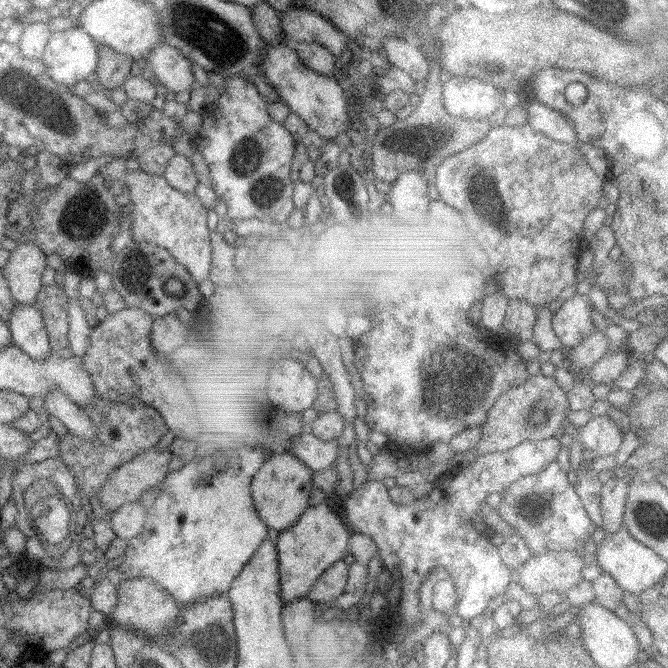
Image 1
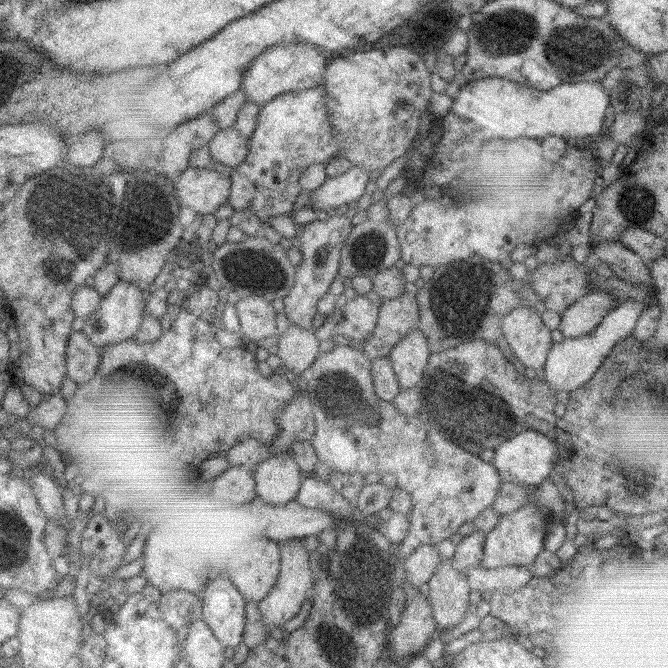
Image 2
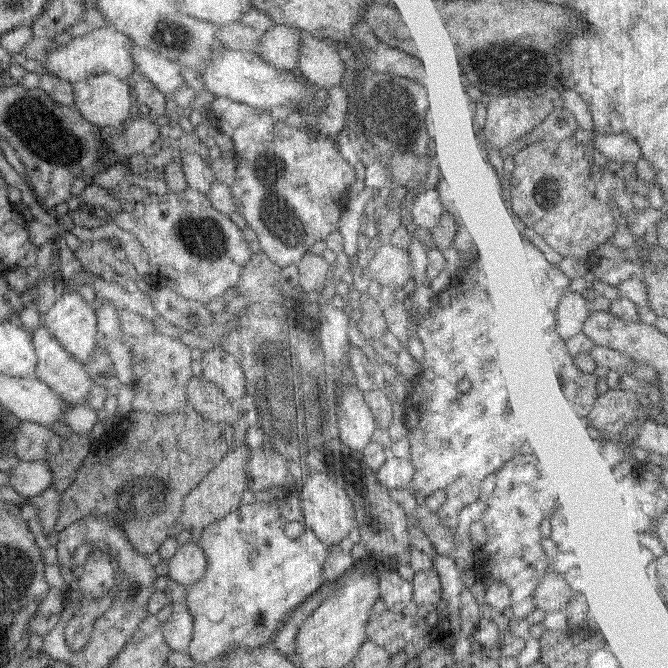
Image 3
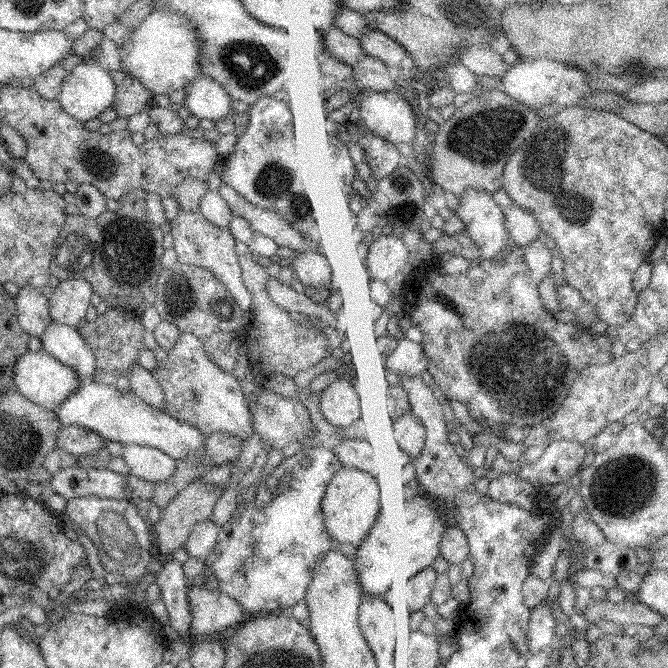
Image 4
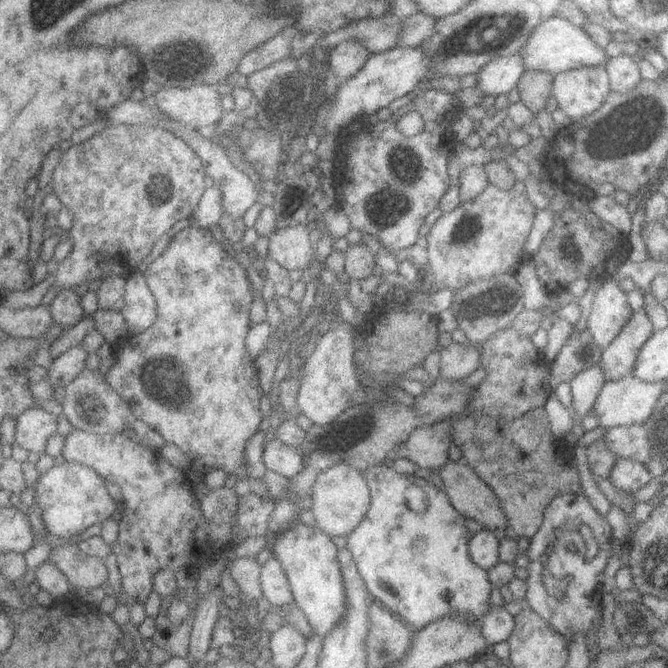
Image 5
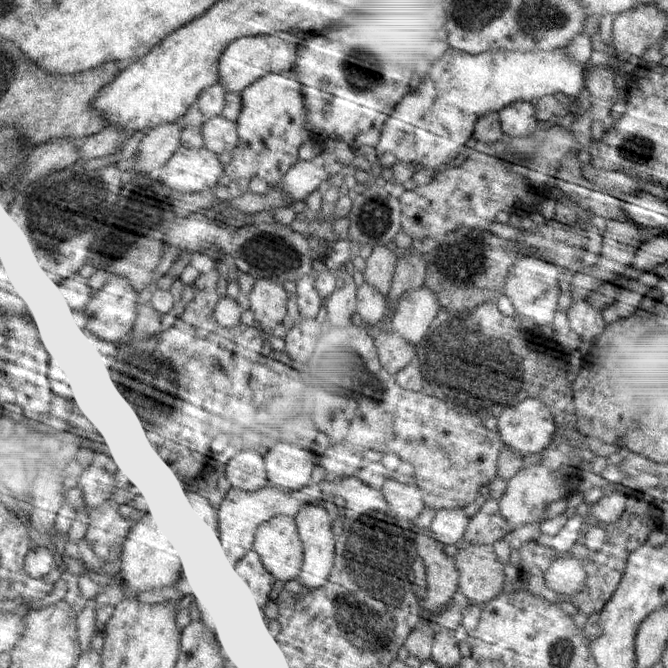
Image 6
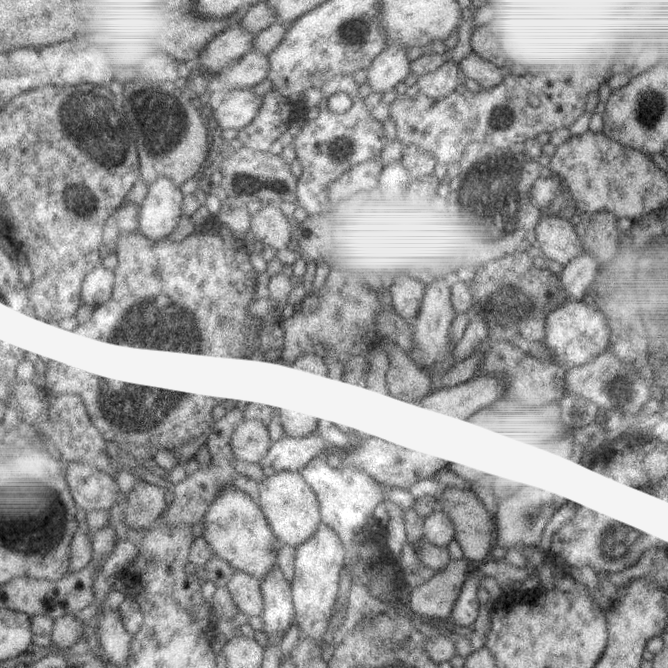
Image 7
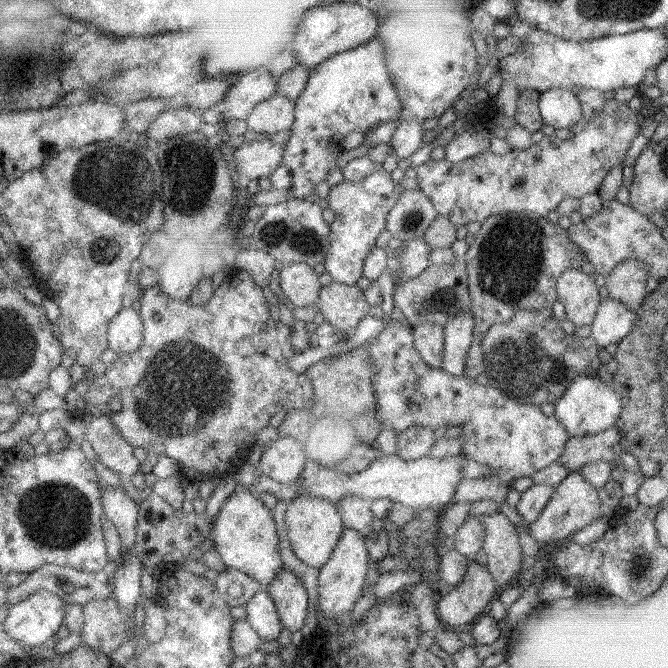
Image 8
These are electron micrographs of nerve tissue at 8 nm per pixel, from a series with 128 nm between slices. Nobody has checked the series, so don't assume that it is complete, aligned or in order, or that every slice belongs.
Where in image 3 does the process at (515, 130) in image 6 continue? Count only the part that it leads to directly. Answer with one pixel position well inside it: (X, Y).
(104, 100)

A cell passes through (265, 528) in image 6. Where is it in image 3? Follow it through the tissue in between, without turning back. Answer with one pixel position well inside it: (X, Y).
(326, 511)

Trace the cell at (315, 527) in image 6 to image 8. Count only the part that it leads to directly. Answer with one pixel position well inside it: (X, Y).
(342, 581)

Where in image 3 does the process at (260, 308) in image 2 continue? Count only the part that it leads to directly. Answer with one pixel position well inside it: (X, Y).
(390, 265)

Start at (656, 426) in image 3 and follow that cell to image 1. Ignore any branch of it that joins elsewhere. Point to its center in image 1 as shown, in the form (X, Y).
(600, 438)

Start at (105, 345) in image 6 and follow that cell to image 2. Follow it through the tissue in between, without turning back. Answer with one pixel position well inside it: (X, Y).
(84, 360)

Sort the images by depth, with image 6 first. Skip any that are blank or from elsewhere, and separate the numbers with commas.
6, 2, 8, 7, 4, 1, 5, 3

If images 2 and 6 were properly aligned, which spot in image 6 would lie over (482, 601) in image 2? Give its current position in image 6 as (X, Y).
(506, 563)

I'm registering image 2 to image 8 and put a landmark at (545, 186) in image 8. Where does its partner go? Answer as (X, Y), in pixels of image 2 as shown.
(505, 227)

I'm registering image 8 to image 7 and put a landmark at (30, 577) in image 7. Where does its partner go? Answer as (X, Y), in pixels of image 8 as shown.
(57, 566)

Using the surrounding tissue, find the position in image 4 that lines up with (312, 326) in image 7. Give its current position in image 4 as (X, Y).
(325, 367)

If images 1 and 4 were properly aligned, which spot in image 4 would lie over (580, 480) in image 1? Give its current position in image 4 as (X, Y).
(665, 458)

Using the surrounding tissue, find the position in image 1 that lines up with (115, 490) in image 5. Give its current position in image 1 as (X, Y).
(502, 495)

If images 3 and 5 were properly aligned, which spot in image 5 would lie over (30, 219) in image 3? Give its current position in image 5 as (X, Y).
(656, 213)

